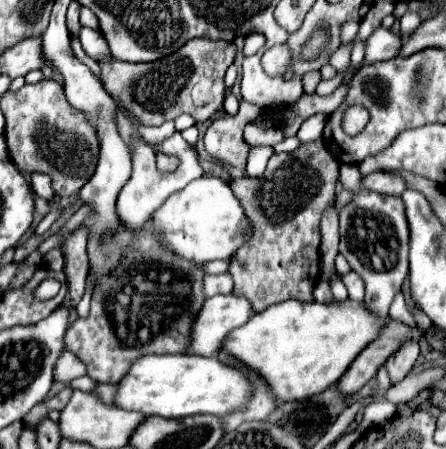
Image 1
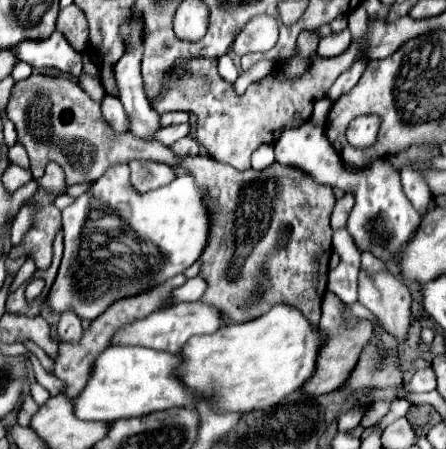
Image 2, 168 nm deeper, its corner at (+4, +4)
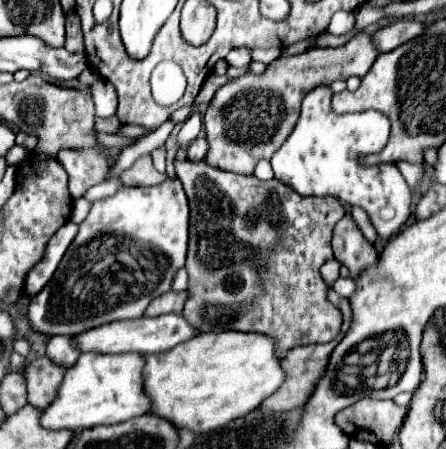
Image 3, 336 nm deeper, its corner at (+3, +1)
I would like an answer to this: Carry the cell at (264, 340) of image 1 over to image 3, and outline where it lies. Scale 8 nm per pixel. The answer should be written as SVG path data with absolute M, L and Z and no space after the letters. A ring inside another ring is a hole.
M201 333L179 343L173 351L165 351L165 355L145 355L145 361L145 389L149 391L149 399L153 399L153 413L169 419L179 429L187 427L195 433L213 431L225 427L233 419L249 415L285 381L281 355L275 355L275 339L263 333Z

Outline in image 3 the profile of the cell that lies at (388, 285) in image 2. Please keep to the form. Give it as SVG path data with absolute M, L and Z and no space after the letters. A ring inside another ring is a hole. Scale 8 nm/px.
M345 213L345 217L335 225L333 239L335 239L335 251L333 251L335 259L349 269L353 279L359 279L359 275L367 267L377 265L379 255L375 247L371 247L371 243L363 237L351 213Z

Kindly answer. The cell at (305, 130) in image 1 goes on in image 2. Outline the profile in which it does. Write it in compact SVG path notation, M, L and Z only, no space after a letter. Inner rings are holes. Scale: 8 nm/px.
M324 96L324 98L320 98L316 104L314 104L314 114L312 114L312 122L324 122L326 120L326 116L328 116L328 112L330 112L330 108L332 108L332 100L328 98L328 96Z

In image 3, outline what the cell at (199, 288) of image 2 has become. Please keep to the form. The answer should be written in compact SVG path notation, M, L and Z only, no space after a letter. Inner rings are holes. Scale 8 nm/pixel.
M167 291L165 295L153 299L153 303L149 303L145 315L153 317L153 315L163 315L163 313L181 313L183 311L183 305L185 305L185 299L189 297L187 291Z

